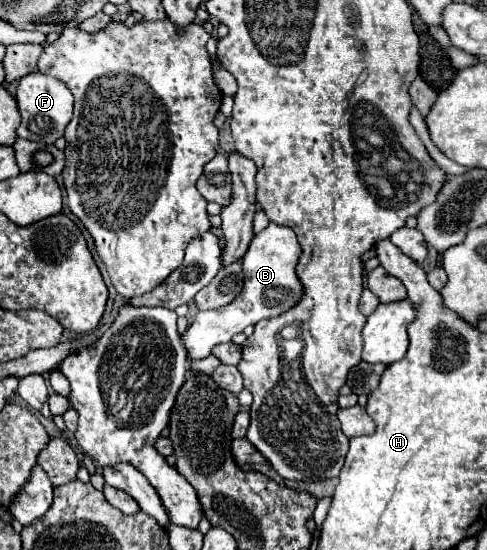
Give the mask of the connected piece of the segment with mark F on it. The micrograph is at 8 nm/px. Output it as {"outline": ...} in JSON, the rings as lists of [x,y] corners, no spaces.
{"outline":[[[40,72],[28,74],[18,80],[16,102],[18,102],[18,110],[22,114],[22,124],[18,128],[20,138],[54,144],[58,138],[64,136],[64,128],[72,118],[74,98],[72,98],[72,92],[60,80],[44,76]]]}

